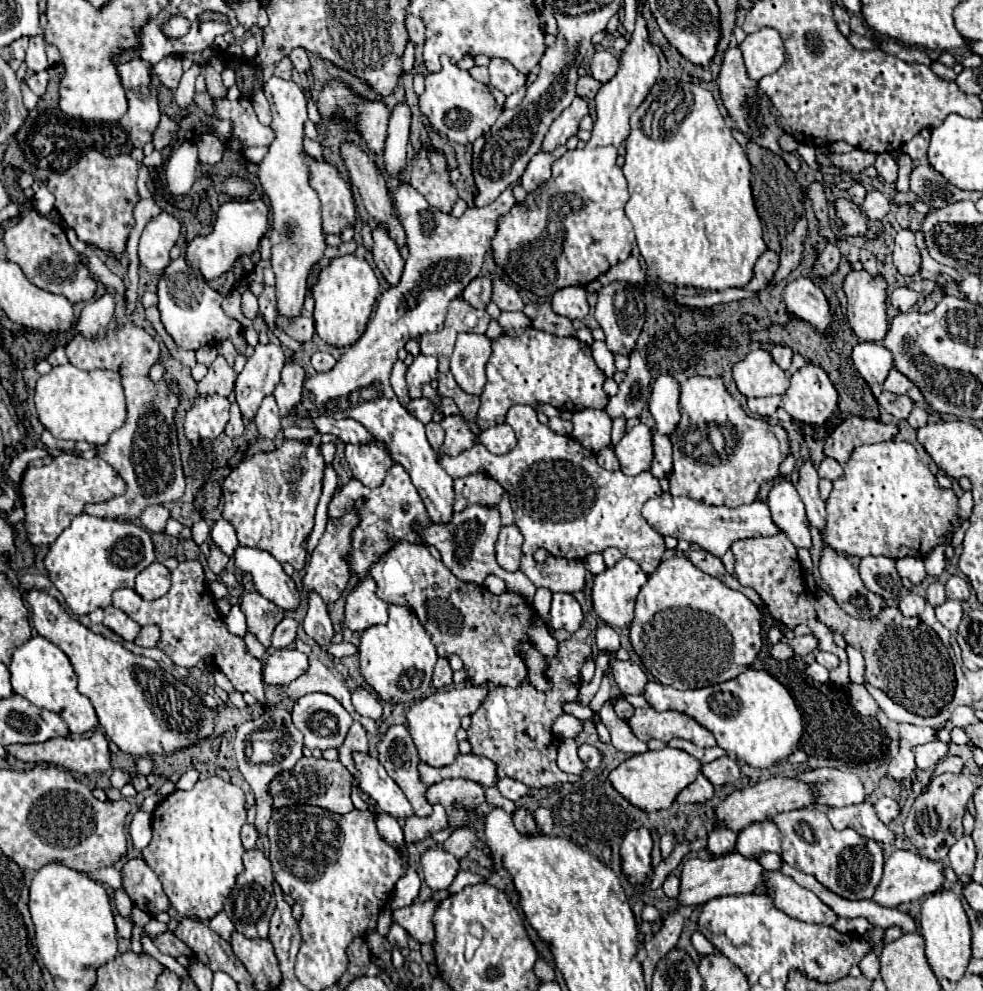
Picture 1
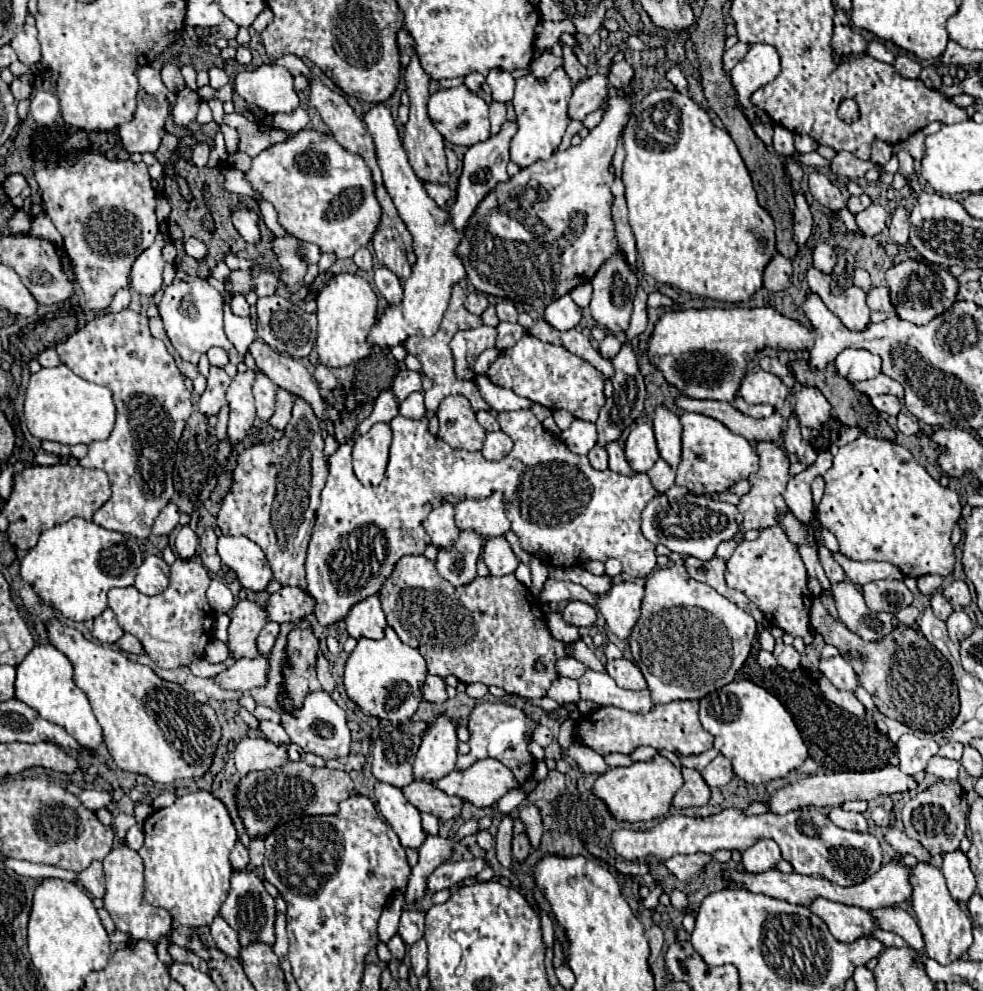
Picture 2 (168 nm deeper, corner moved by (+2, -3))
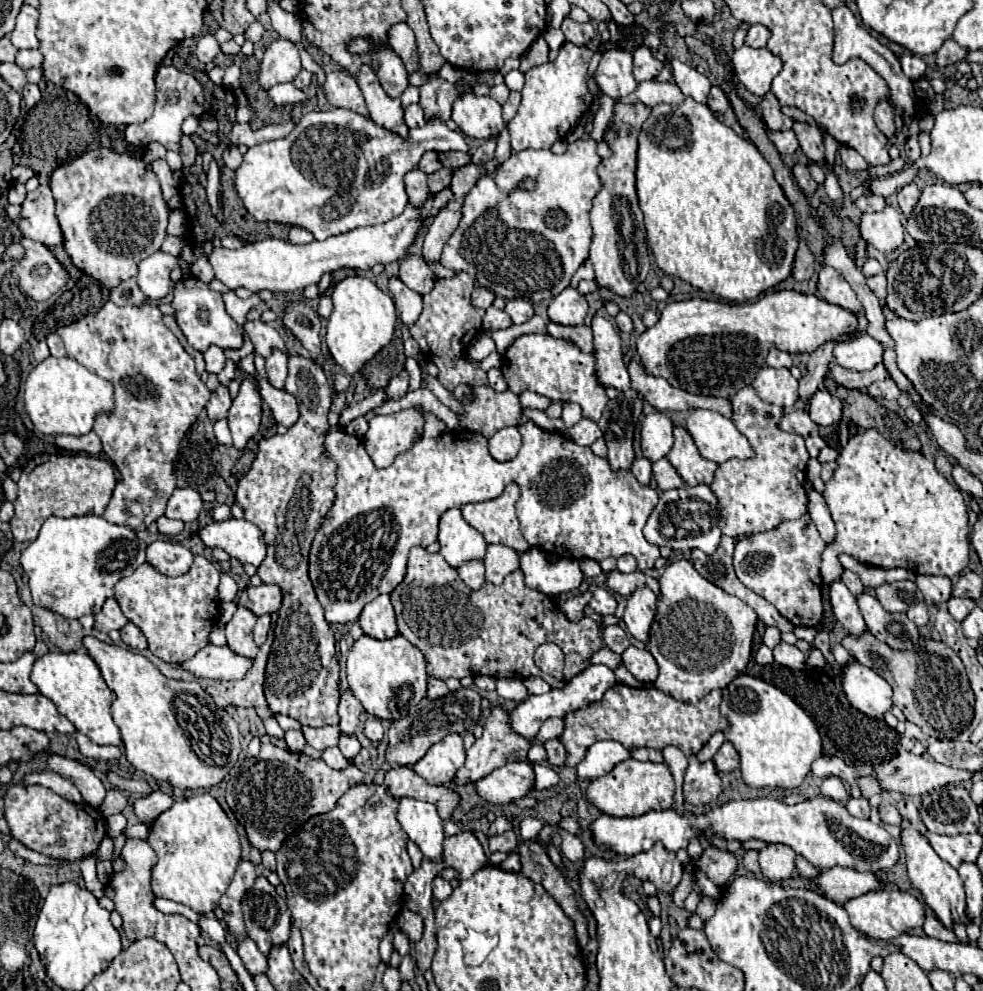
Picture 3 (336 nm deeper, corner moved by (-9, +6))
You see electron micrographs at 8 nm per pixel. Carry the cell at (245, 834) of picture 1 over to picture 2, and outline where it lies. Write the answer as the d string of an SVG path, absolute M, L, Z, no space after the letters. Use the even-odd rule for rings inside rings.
M237 840L235 848L231 850L231 866L233 866L233 870L243 870L247 864L249 864L247 848Z

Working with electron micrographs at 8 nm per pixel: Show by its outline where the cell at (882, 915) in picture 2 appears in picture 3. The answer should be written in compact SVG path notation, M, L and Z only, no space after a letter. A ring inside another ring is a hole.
M928 915L926 921L924 921L924 931L928 937L934 937L934 939L940 939L940 941L956 941L956 935L952 929L944 927L934 915Z

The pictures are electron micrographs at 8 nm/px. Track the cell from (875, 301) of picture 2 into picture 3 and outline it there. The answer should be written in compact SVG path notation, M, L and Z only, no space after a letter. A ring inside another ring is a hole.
M880 273L880 275L868 277L866 281L868 281L868 287L872 289L872 293L874 293L880 301L884 301L884 299L886 299L886 275Z

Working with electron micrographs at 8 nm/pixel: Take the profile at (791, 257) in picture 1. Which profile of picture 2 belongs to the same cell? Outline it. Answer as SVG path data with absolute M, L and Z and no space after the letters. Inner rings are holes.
M795 194L795 220L793 220L793 242L803 248L811 236L811 212L803 194Z

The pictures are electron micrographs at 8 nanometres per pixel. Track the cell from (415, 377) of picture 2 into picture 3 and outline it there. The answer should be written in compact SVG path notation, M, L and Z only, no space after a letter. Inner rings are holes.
M400 371L396 377L390 379L390 383L384 387L384 393L386 393L386 399L390 401L398 401L406 395L408 391L408 373L406 371Z

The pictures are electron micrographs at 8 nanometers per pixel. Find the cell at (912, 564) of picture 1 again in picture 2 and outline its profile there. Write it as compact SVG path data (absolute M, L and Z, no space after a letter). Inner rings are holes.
M833 554L833 556L845 570L847 578L859 586L873 582L873 580L881 580L881 578L889 578L889 580L903 578L903 572L889 562L855 562L855 560L845 558L843 554Z

